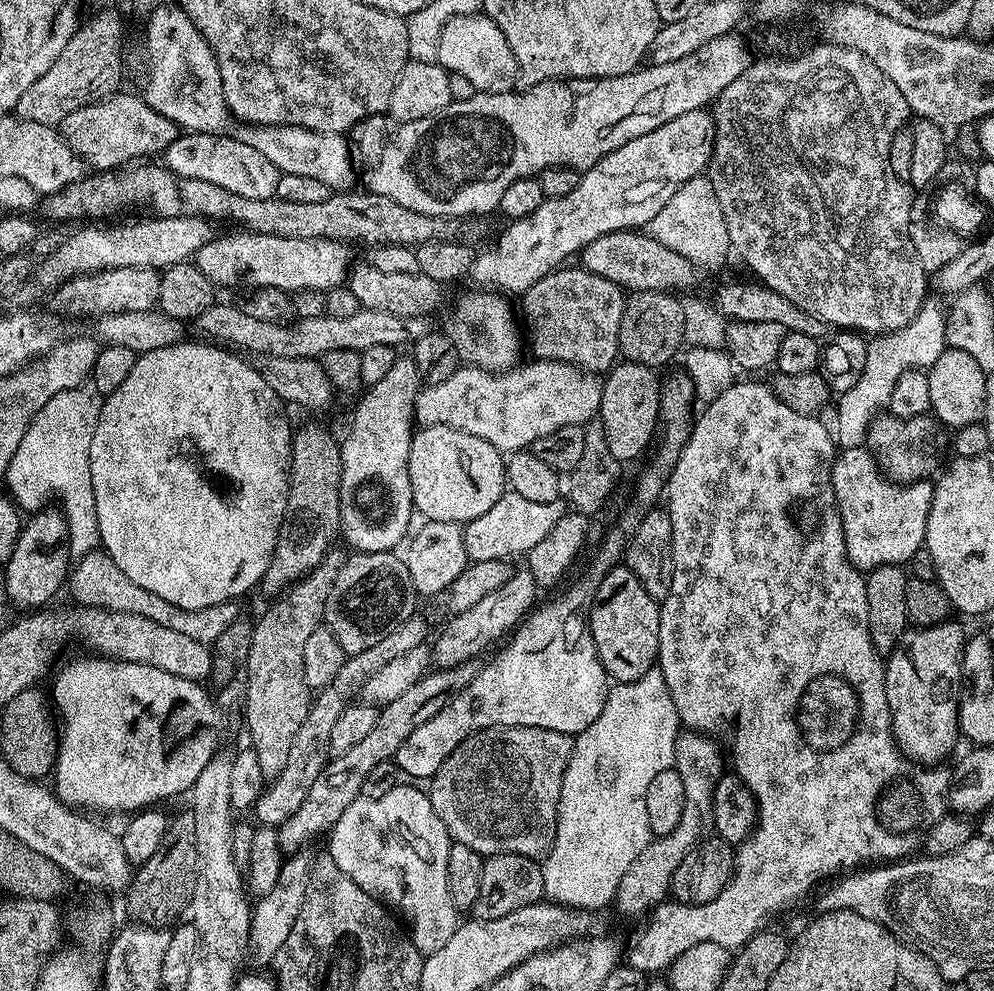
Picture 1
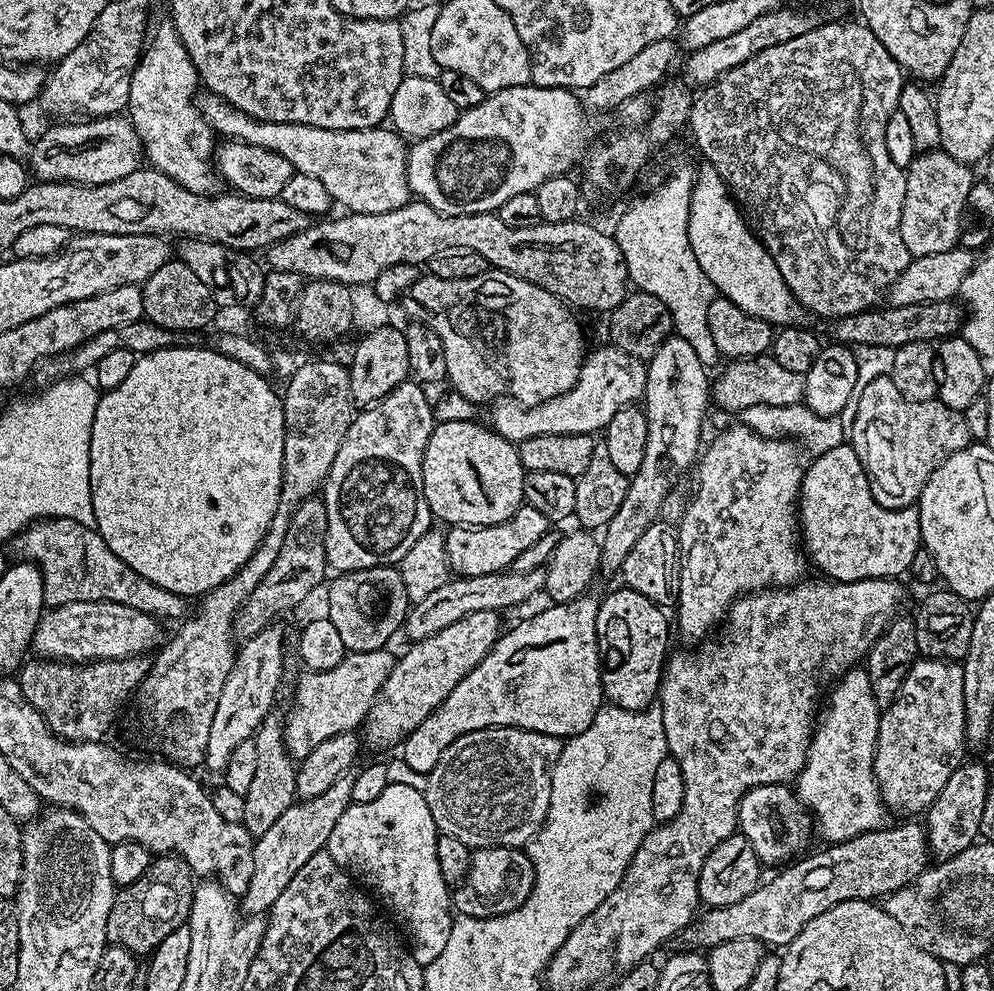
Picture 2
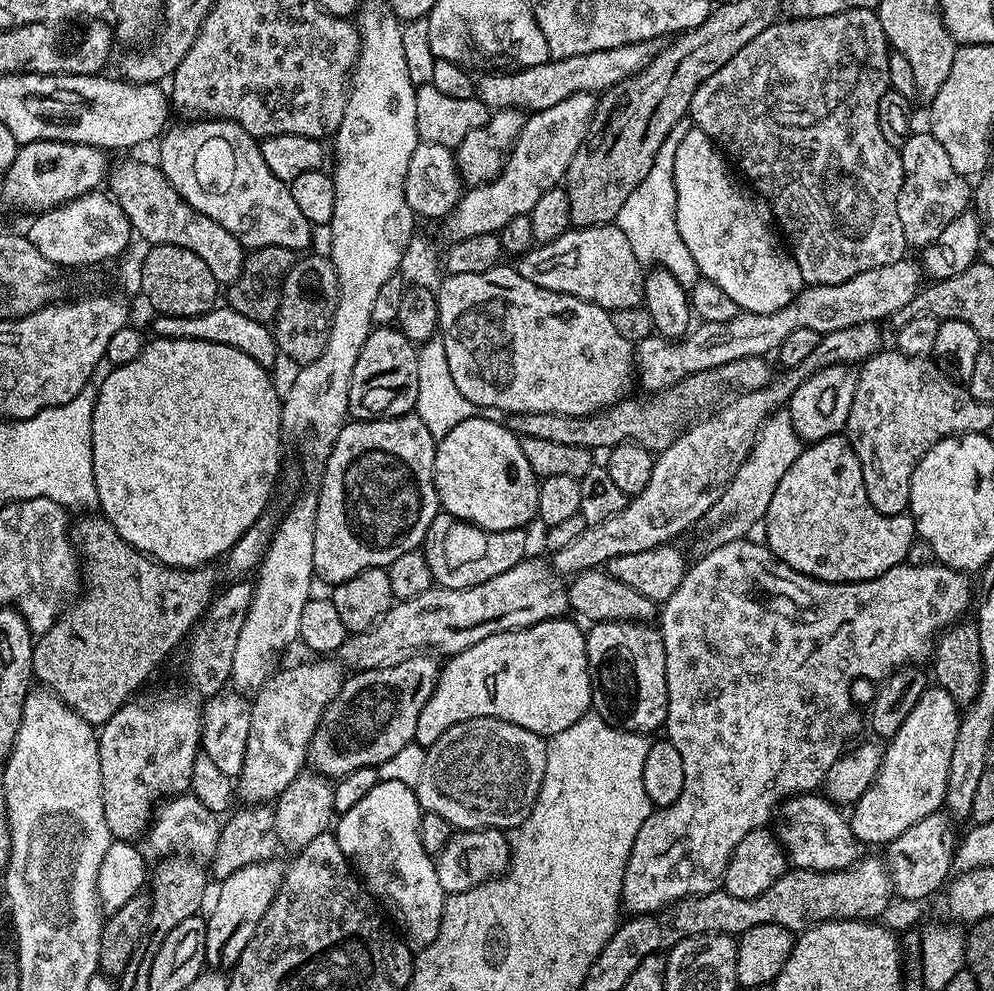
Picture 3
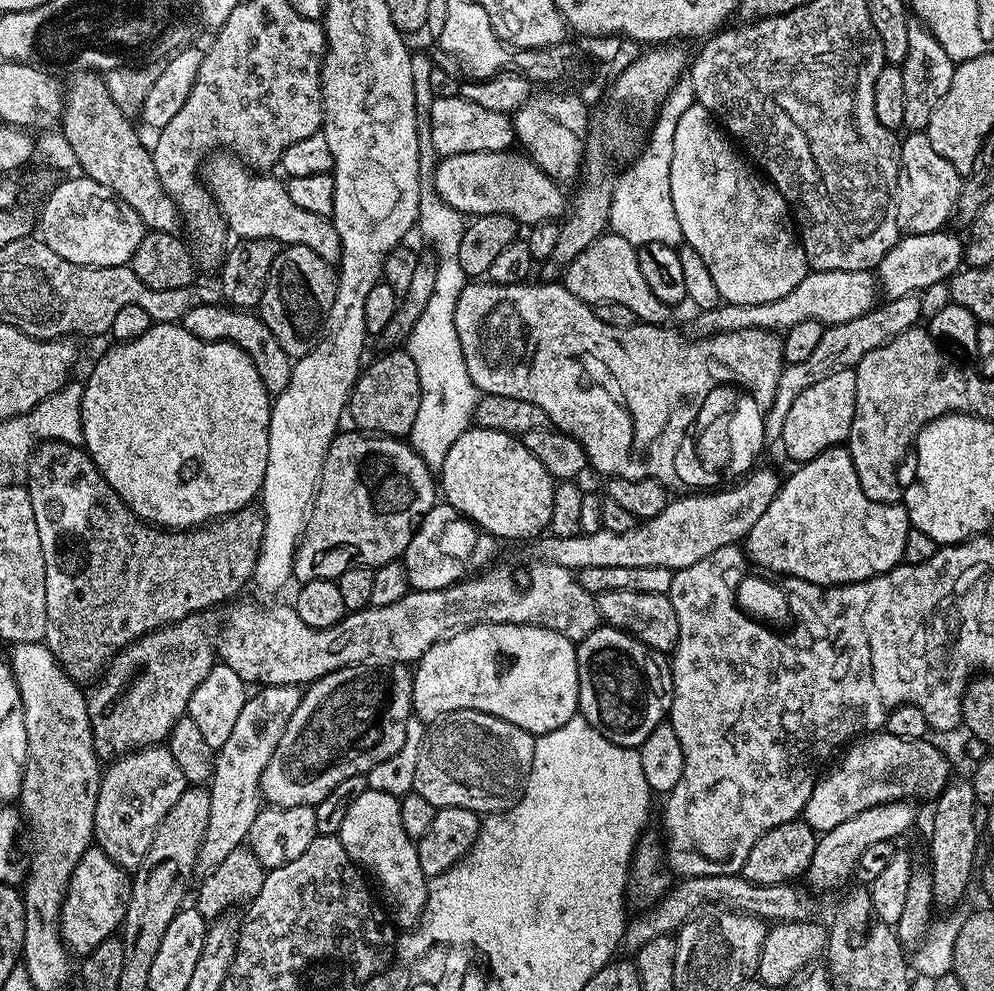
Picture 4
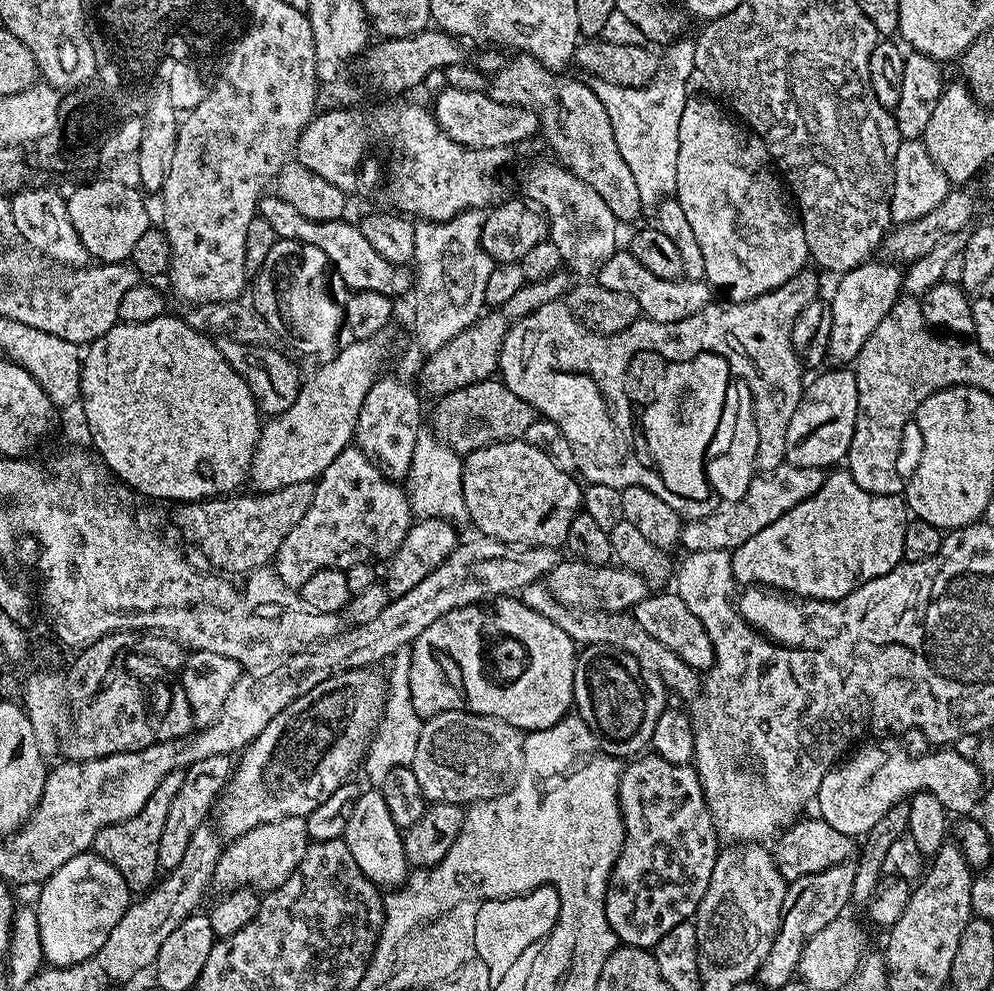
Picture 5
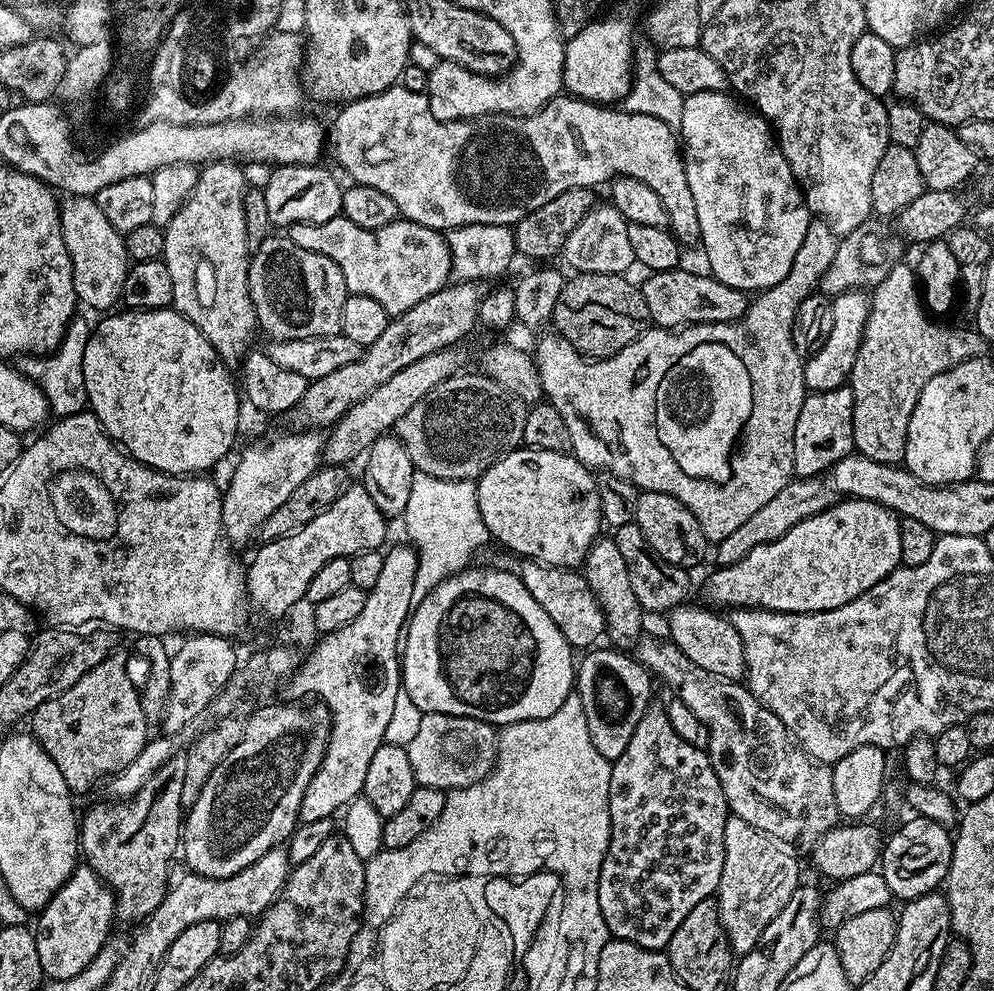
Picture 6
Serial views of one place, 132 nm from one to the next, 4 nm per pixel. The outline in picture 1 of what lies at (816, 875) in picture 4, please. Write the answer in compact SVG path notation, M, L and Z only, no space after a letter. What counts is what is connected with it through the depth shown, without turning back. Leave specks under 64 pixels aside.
M952 623L906 631L884 664L892 736L907 759L924 766L944 762L955 750L956 740L961 739L962 641L966 632Z

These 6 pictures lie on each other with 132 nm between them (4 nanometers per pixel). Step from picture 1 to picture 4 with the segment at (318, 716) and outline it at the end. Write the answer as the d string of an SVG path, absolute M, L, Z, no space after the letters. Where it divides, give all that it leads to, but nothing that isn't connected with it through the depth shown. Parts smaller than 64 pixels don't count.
M913 294L897 300L885 299L866 314L858 318L850 318L850 322L825 327L822 339L816 349L810 353L810 358L805 358L803 362L785 364L784 369L780 371L774 402L766 410L764 417L767 439L772 442L780 440L786 414L790 414L790 406L794 406L794 398L798 398L798 394L802 394L806 386L814 386L814 382L822 382L826 374L834 374L838 370L847 368L855 369L856 364L862 362L866 354L870 354L870 350L878 350L878 346L886 346L886 342L890 342L898 334L917 327L921 320L920 297Z

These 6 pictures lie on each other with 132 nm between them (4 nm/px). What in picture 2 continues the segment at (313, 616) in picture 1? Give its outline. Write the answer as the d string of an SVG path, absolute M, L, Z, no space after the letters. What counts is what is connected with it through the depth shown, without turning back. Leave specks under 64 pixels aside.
M269 714L260 723L260 729L256 731L254 743L258 750L258 762L254 773L254 778L250 785L250 790L246 790L245 818L243 824L253 838L266 834L282 814L292 804L297 803L296 795L296 770L297 765L288 753L288 748L284 744L284 730L282 720L279 715Z

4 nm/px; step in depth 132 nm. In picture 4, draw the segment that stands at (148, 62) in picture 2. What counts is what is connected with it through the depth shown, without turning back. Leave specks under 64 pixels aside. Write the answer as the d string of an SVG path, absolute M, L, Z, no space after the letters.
M220 150L203 165L202 180L215 198L233 237L241 240L270 238L277 240L281 246L306 246L328 264L335 265L339 261L340 239L331 219L310 214L310 210L302 210L302 206L297 206L290 199L287 183L283 179L275 180L272 174L261 174L231 152Z

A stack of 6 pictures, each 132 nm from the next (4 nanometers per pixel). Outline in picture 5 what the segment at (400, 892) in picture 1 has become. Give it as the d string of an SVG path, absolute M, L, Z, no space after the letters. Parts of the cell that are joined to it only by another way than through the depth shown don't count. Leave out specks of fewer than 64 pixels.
M378 790L361 791L358 802L354 806L354 814L350 814L350 822L346 822L343 839L350 846L350 854L354 854L354 862L358 862L358 870L370 878L370 882L381 890L395 890L408 879L410 865L404 849L402 830L390 818L390 809L386 807L386 798Z

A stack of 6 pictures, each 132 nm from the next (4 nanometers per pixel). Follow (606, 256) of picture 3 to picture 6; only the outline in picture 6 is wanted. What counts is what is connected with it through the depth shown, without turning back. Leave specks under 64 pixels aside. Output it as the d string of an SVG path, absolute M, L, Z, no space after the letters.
M681 266L651 273L647 277L649 280L642 284L646 306L650 306L651 323L655 327L675 330L690 324L730 322L740 319L748 311L749 293L740 292L734 286L726 286L711 274L699 276L696 272L687 272L686 268Z

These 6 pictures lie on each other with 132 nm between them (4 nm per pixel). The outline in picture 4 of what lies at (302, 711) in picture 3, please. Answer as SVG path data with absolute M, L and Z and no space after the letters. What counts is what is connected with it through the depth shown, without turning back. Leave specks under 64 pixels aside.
M274 684L259 689L260 693L249 695L248 701L242 706L242 714L238 714L238 722L234 722L234 730L230 738L222 742L215 753L216 768L213 770L208 793L210 794L210 822L206 822L206 834L196 859L196 867L201 873L207 874L218 862L227 858L234 849L241 847L248 839L250 826L254 826L254 818L260 813L262 797L260 794L260 779L294 714L298 710L302 692L294 684Z

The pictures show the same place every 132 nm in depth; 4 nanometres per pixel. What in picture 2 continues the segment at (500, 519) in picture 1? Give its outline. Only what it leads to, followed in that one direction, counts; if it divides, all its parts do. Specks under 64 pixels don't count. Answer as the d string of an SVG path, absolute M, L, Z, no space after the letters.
M526 503L501 524L449 527L444 533L449 569L456 576L485 576L511 569L514 558L518 558L518 554L524 553L529 546L534 546L534 542L549 531L550 521L546 514Z

